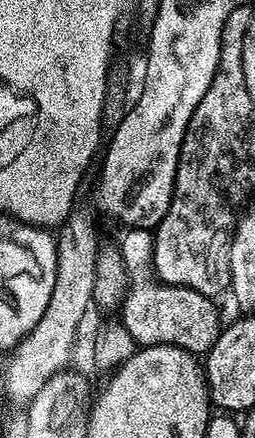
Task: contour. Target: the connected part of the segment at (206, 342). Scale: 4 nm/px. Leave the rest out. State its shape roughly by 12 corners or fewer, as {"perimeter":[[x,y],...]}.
{"perimeter":[[123,232],[130,287],[120,319],[135,345],[209,352],[217,303],[154,271],[154,232]]}

